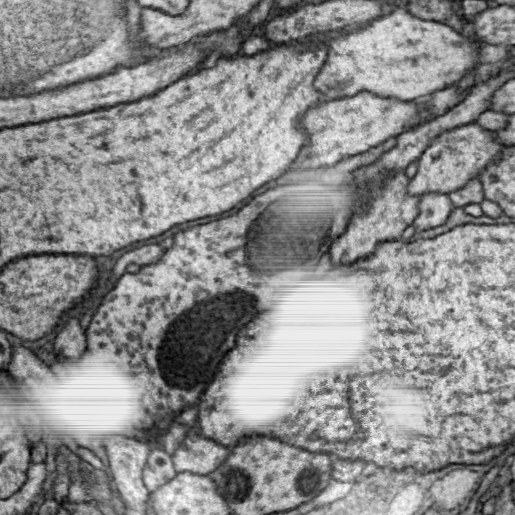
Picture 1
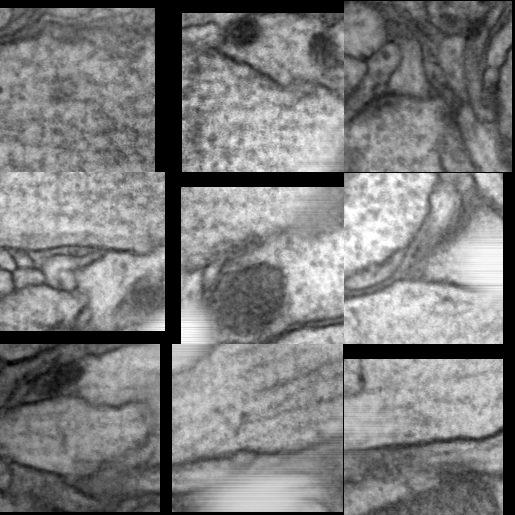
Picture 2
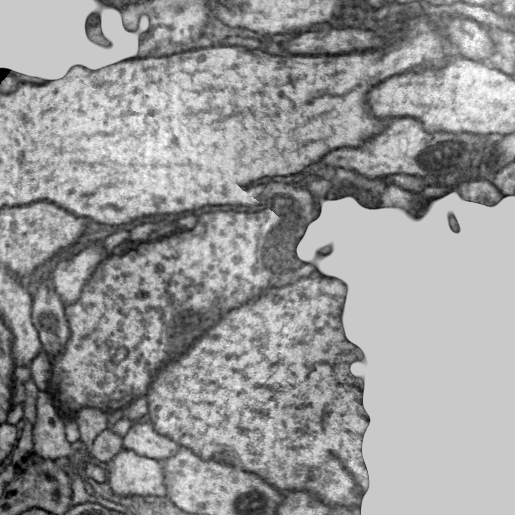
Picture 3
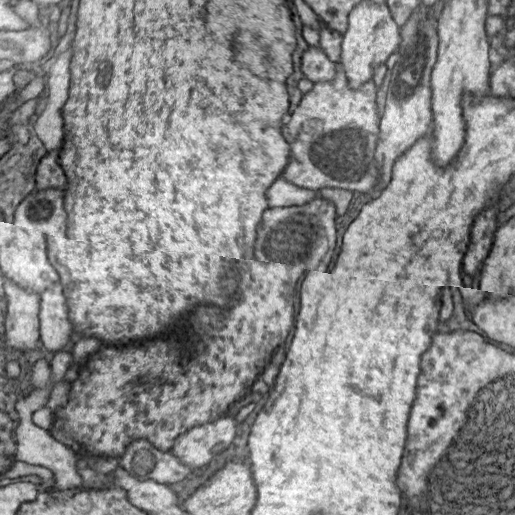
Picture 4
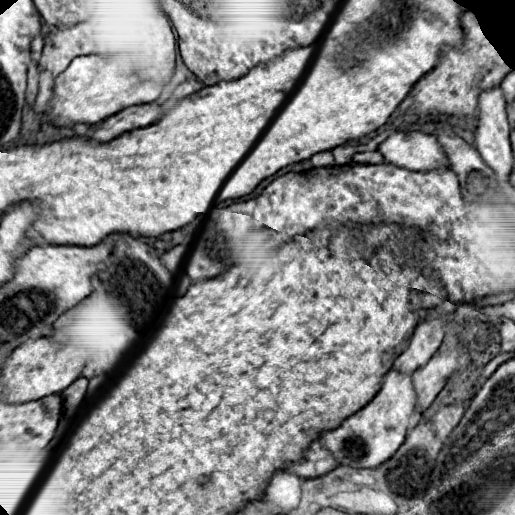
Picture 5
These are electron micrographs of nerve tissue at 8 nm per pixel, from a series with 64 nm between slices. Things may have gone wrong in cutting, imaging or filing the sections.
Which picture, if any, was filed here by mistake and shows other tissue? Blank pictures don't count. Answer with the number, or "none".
none

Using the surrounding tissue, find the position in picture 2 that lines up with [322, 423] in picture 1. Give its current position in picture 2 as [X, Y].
[231, 91]

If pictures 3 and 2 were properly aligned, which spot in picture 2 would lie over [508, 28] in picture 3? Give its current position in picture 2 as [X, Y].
[21, 506]

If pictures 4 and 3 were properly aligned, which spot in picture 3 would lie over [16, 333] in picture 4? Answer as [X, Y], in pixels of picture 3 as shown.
[131, 477]

